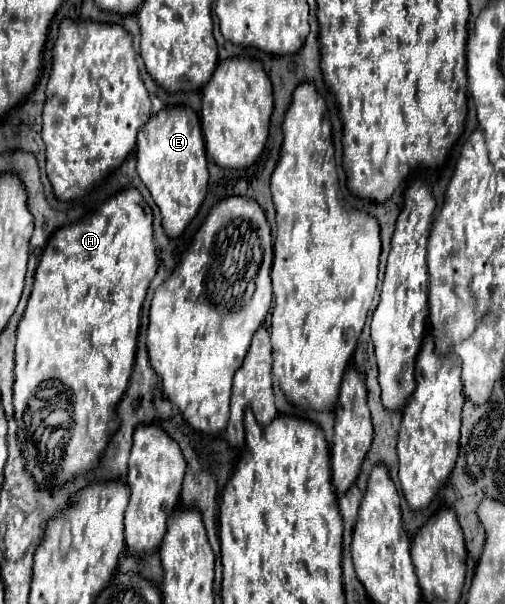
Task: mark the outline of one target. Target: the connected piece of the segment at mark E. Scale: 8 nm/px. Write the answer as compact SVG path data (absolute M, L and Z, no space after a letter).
M184 104L160 110L138 132L136 160L136 172L160 208L164 232L170 238L178 238L198 212L208 186L206 150L198 114Z

